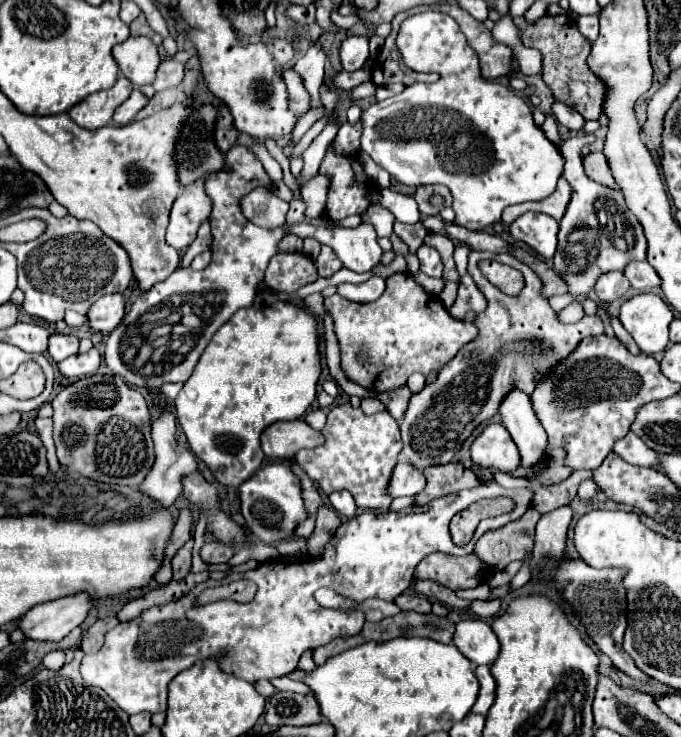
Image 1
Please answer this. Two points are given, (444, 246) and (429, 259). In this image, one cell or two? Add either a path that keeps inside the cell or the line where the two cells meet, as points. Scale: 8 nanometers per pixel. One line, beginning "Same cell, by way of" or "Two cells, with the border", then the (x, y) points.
Two cells, with the border (424, 243), (429, 244), (430, 247), (436, 249), (436, 251), (438, 251), (438, 253), (440, 254), (443, 263), (443, 279)

